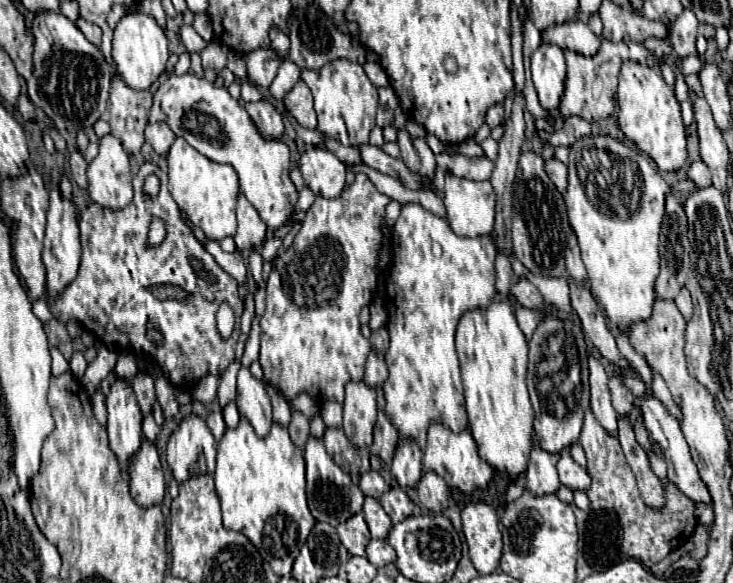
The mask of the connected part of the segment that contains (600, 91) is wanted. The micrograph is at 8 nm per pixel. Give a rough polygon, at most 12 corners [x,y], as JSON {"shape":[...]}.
{"shape":[[605,39],[595,57],[567,49],[561,117],[615,113],[623,60],[659,59],[643,44]]}

